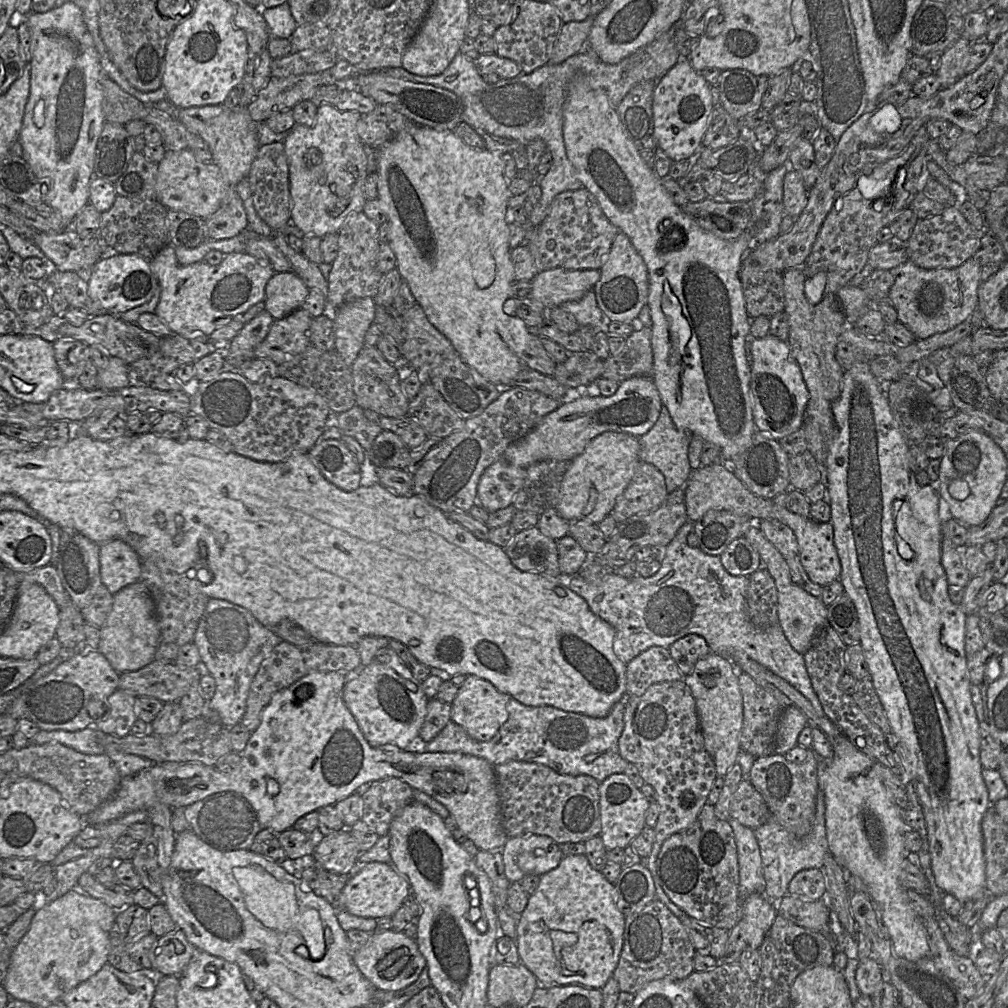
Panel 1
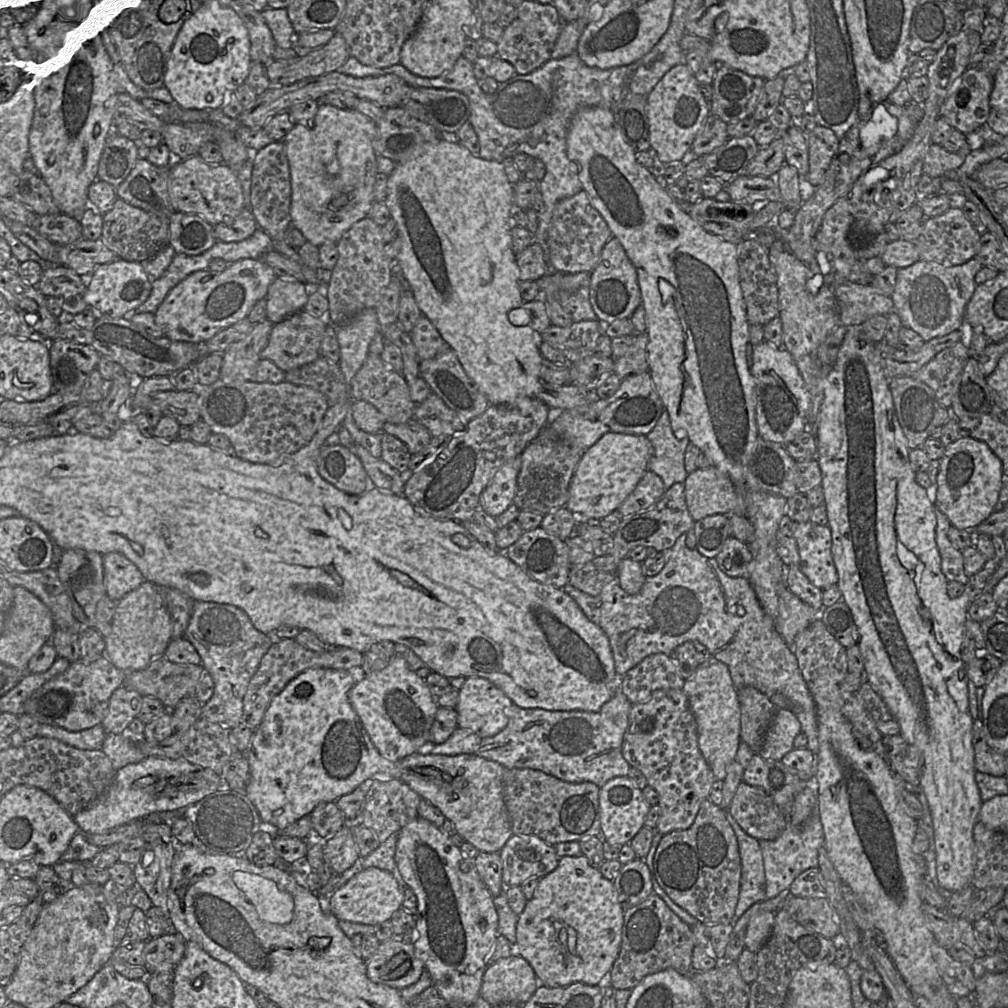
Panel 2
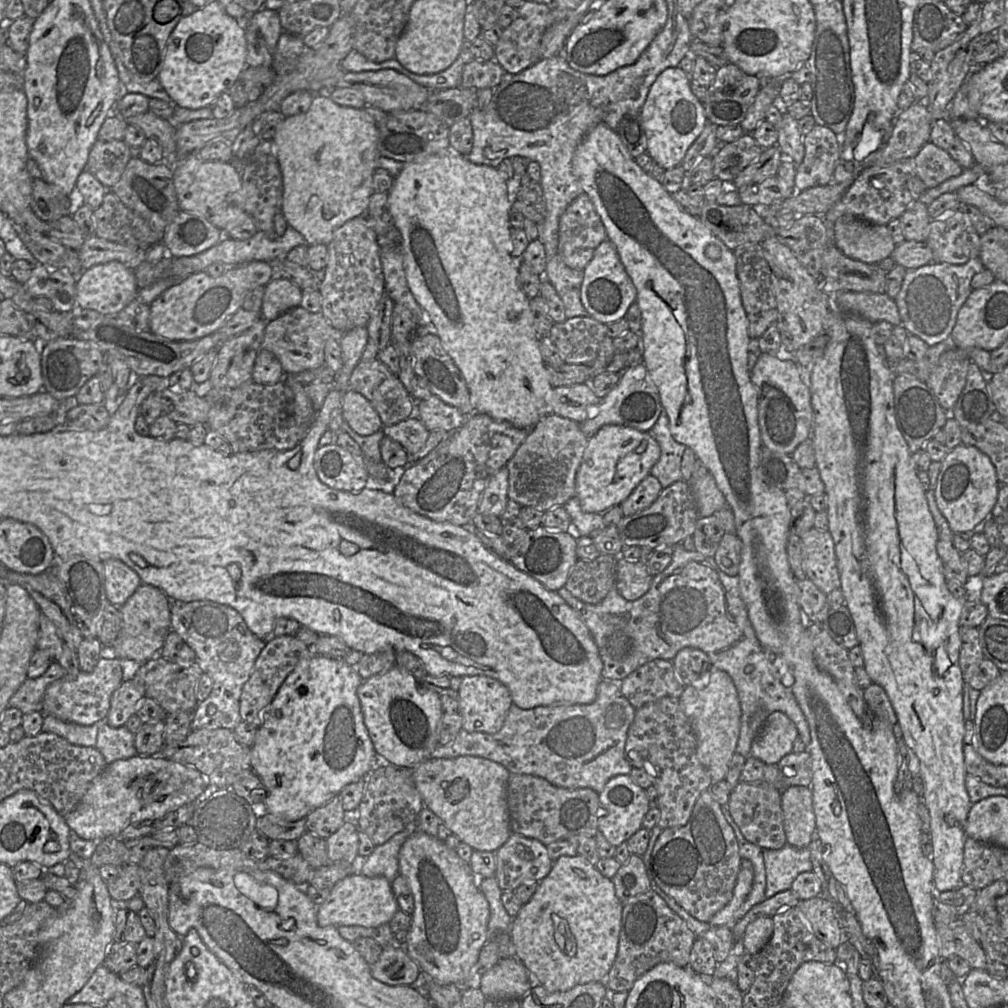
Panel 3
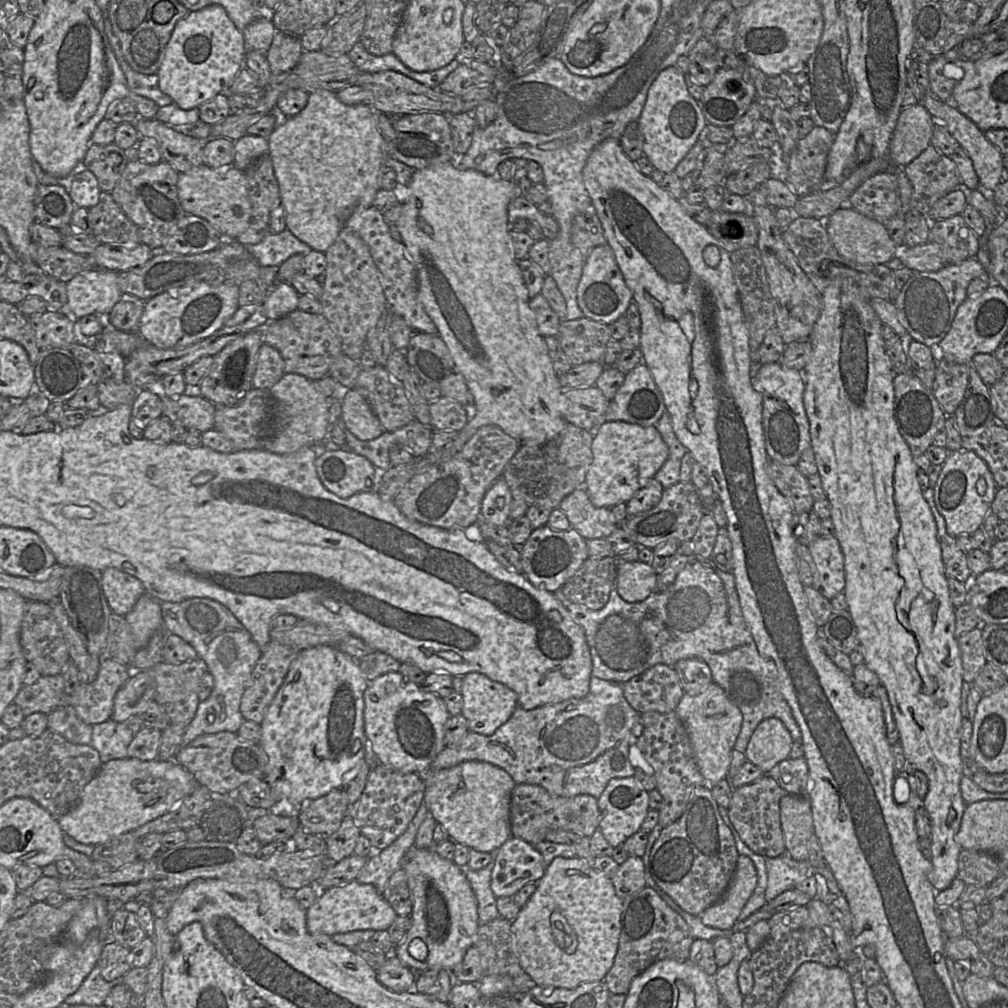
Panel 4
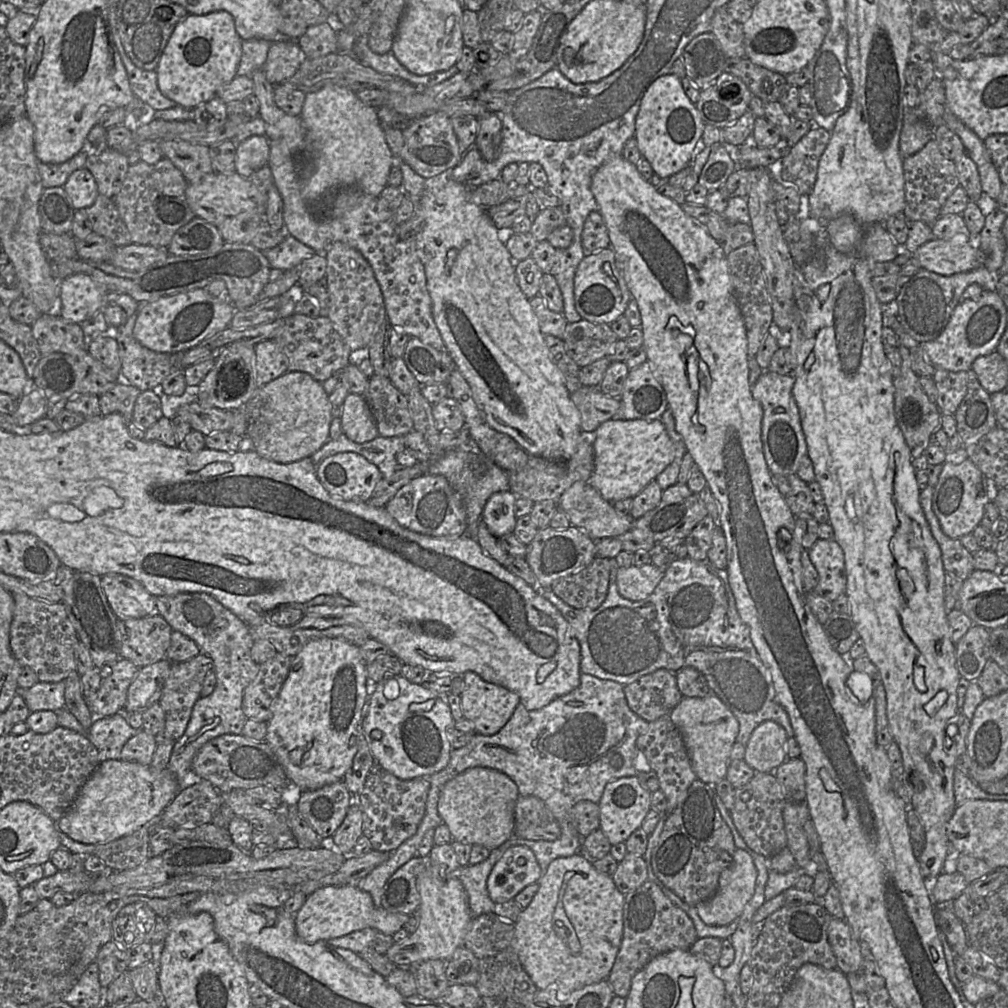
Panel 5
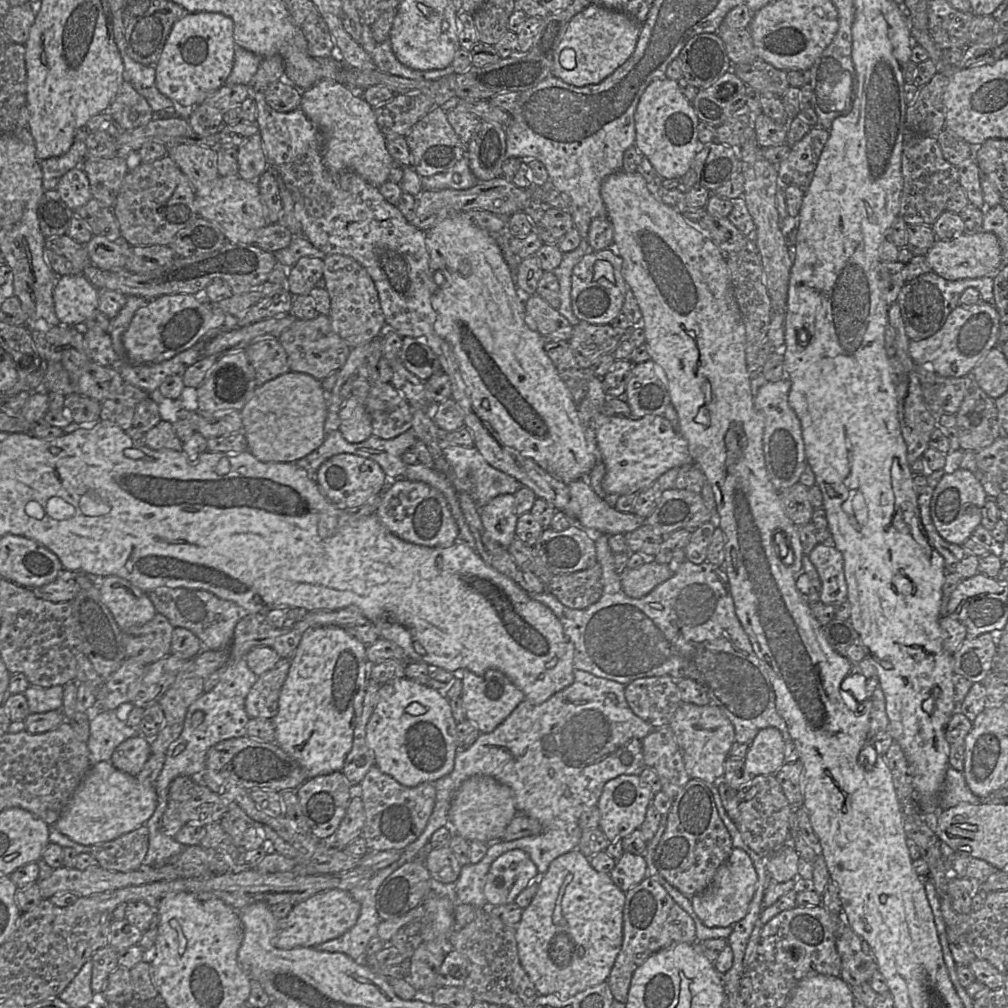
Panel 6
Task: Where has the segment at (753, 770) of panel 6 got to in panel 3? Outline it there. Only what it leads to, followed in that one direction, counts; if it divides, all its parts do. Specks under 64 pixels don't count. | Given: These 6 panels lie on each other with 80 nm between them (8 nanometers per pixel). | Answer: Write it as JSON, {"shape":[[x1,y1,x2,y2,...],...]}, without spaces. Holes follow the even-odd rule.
{"shape":[[783,712,771,713,753,740,750,756,766,764,777,764,792,752,798,729]]}

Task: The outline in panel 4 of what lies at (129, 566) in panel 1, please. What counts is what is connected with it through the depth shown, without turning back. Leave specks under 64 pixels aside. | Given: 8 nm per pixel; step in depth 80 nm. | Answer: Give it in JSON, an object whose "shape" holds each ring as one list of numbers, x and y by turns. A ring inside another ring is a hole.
{"shape":[[117,568,102,571,102,588,113,613,125,616,146,593,142,582]]}

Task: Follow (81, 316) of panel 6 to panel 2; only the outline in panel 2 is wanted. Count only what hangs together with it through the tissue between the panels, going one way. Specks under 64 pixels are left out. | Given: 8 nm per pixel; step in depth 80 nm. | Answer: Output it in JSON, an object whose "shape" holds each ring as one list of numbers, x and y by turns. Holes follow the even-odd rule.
{"shape":[[118,258,108,263,98,264,90,274,85,274,85,291,83,300,99,316,121,318,147,300,152,282,142,266,142,263]]}

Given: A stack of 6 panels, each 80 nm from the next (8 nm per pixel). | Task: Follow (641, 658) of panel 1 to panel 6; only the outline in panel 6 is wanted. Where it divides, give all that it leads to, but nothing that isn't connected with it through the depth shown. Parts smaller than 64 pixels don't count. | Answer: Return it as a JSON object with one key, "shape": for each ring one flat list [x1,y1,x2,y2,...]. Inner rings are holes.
{"shape":[[668,675,632,681,625,686,625,698,633,713,654,728,669,726,682,703,677,681]]}

